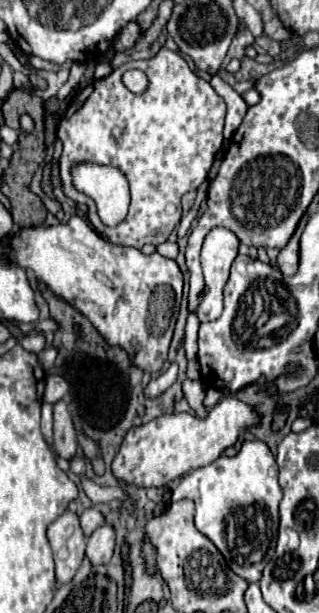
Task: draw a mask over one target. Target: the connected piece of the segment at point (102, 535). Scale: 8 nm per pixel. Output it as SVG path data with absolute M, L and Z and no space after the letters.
M104 523L104 527L98 527L86 545L86 557L92 561L92 565L108 563L112 557L116 545L116 529L112 523Z

